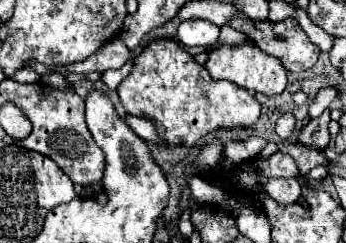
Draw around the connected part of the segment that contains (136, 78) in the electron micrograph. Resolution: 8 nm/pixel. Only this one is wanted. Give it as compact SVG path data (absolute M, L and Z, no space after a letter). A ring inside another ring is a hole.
M171 39L151 41L133 61L133 69L121 81L117 93L129 115L151 117L167 145L199 143L201 137L217 129L249 129L255 127L261 115L261 105L251 93L229 81L211 81L207 69L195 63L195 59Z

